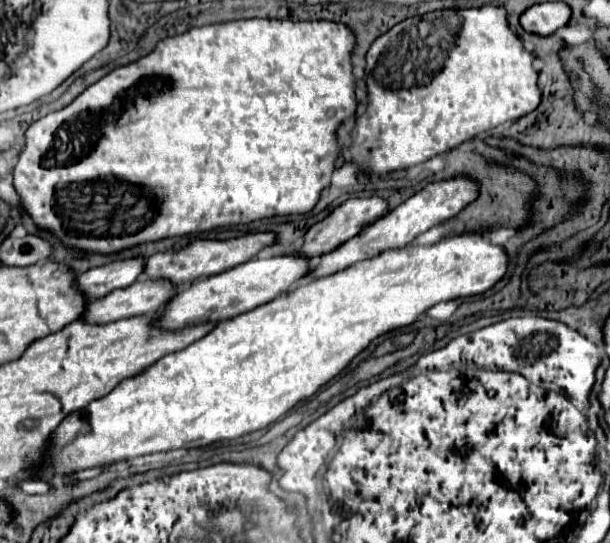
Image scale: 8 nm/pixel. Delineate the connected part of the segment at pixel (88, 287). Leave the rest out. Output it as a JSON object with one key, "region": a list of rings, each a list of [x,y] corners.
{"region":[[[123,259],[111,261],[103,267],[89,269],[77,275],[77,291],[85,299],[99,299],[117,287],[131,285],[143,271],[143,259]]]}

